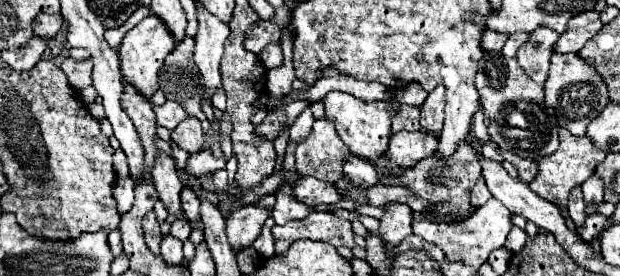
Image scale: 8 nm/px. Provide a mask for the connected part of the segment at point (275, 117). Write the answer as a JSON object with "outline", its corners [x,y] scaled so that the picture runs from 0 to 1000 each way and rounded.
{"outline":[[[473,362],[473,370],[460,377],[460,384],[453,384],[453,391],[437,399],[431,413],[431,428],[421,449],[411,457],[415,486],[421,500],[434,500],[440,514],[453,486],[456,464],[469,464],[473,457],[473,442],[479,435],[479,420],[489,406],[489,391],[495,377],[498,377],[495,362]]]}

